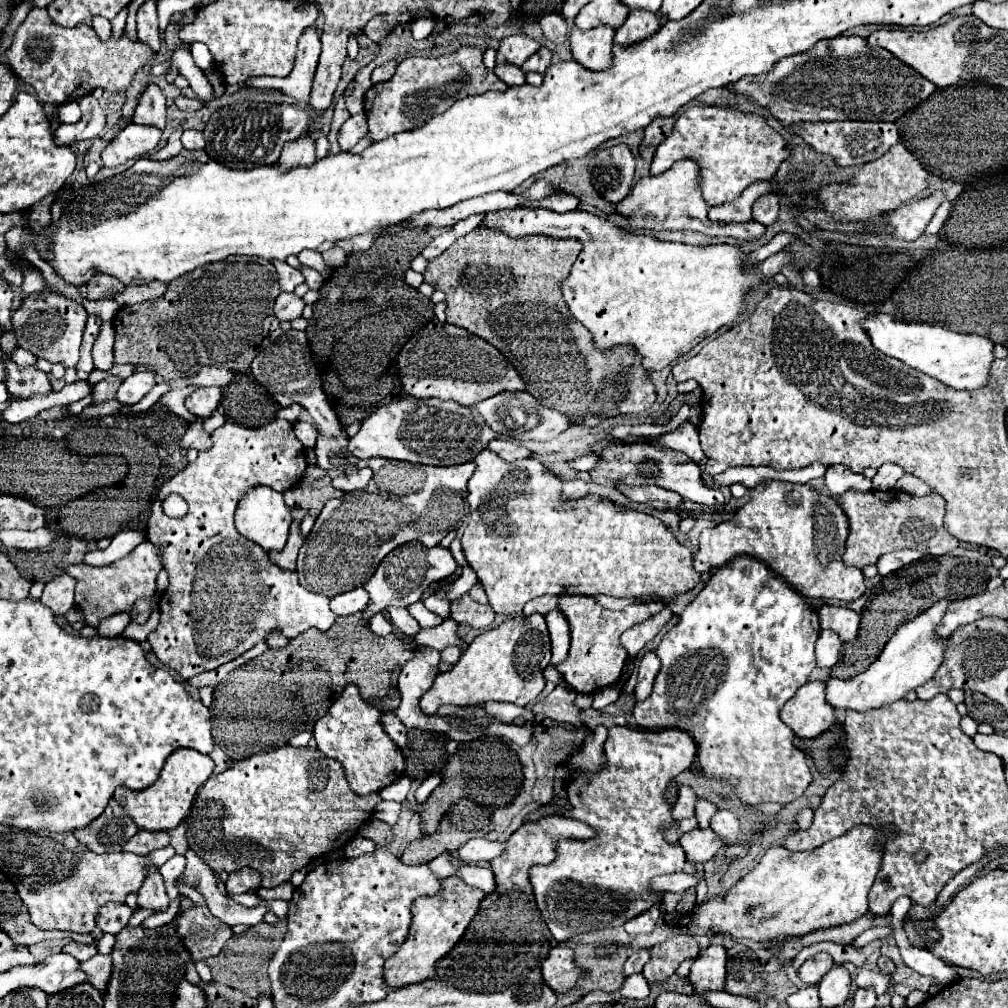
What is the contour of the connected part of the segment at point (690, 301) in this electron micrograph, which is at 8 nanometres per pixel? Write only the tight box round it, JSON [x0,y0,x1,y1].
[484,209,790,371]

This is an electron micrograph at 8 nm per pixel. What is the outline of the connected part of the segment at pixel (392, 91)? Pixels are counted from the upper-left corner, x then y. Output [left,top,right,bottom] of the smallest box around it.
[364,47,508,143]

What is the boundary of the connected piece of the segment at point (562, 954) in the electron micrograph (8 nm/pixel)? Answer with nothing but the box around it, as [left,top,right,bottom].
[542,947,584,993]

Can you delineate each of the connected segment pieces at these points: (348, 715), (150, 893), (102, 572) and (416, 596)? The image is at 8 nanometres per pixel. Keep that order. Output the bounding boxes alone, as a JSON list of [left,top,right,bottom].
[[314,683,404,795],[138,869,170,911],[68,541,162,627],[364,541,456,617]]

